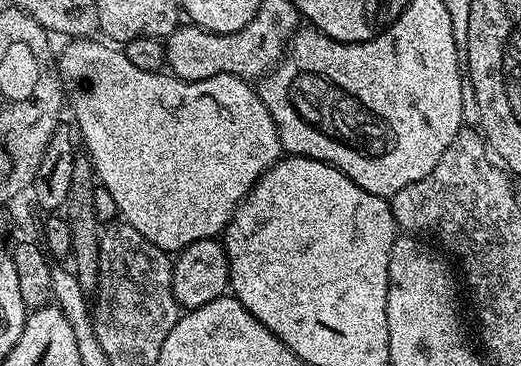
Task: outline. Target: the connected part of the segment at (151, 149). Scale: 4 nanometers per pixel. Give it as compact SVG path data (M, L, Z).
M92 37L73 38L69 42L72 44L60 55L58 74L66 92L67 106L70 111L72 107L72 115L76 118L75 130L78 132L79 138L84 138L84 143L88 146L86 154L92 159L95 178L98 180L99 186L106 188L110 197L114 197L114 205L123 222L138 229L138 233L142 233L142 237L146 237L146 241L158 245L166 252L179 253L194 241L217 238L232 220L232 215L238 209L238 205L252 192L254 184L282 157L278 129L274 125L266 105L262 105L259 90L249 80L239 79L237 75L215 75L202 81L186 81L176 78L171 73L159 71L146 73L142 69L134 69L134 65L130 65L130 61L124 56L123 50L117 49L107 42L104 42L105 44L95 43L94 40L95 38Z

